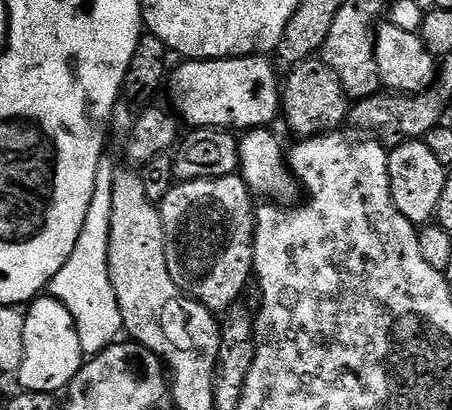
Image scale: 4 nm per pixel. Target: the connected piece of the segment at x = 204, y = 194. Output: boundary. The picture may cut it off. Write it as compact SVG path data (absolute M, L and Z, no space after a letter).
M239 174L226 176L225 178L217 178L216 180L185 180L176 183L169 190L169 194L165 194L163 200L158 201L157 207L161 214L161 222L165 230L165 258L169 262L169 274L173 274L173 282L177 282L177 286L187 296L192 296L197 302L201 302L201 306L205 306L209 311L216 314L226 313L235 307L239 296L247 288L247 283L252 283L253 269L255 267L255 259L253 258L253 246L255 245L255 209L256 205L253 201L253 195L247 184L243 181Z

